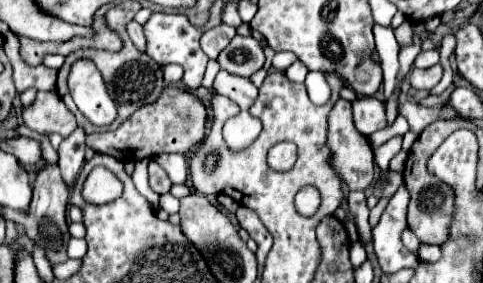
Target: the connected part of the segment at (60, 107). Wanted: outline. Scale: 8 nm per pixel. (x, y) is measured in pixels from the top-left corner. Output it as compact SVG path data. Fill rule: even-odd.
M38 91L34 105L22 111L22 119L28 129L40 135L58 133L62 137L68 137L78 127L74 113L64 105L64 101L56 93L44 91Z

